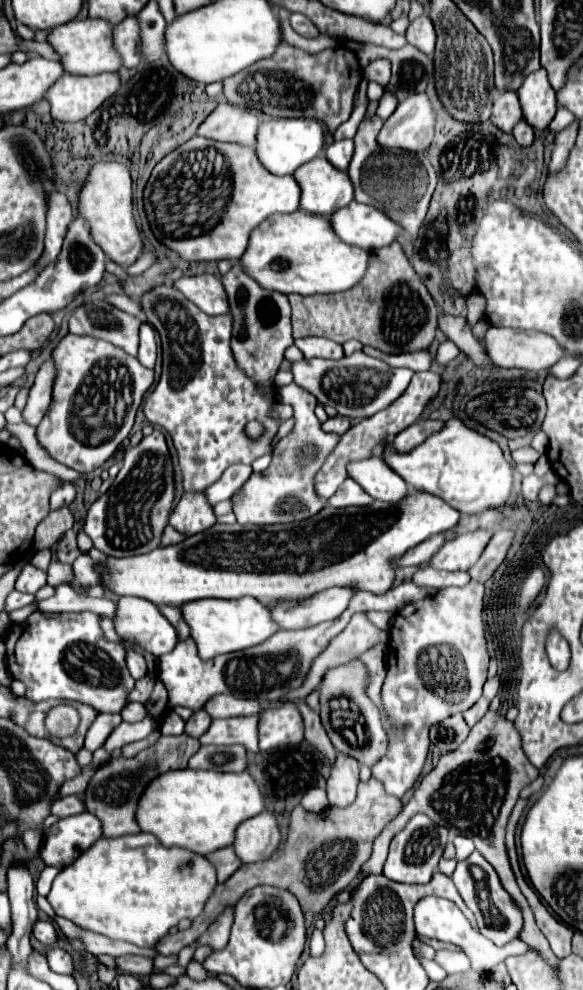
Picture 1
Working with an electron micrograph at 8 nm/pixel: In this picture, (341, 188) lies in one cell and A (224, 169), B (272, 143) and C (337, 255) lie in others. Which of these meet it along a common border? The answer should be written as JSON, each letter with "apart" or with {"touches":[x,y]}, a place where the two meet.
{"A":{"touches":[300,189]},"B":{"touches":[306,162]},"C":{"touches":[314,212]}}

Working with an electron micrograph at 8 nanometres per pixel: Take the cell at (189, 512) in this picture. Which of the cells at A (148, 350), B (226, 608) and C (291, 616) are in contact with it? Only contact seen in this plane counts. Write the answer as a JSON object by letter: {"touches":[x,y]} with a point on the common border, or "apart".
{"A":"apart","B":"apart","C":"apart"}

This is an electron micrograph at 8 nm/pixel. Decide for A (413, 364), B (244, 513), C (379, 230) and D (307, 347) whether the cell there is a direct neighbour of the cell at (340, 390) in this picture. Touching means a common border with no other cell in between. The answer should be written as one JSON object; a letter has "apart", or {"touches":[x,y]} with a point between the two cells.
{"A":{"touches":[388,363]},"B":{"touches":[306,391]},"C":"apart","D":{"touches":[323,357]}}

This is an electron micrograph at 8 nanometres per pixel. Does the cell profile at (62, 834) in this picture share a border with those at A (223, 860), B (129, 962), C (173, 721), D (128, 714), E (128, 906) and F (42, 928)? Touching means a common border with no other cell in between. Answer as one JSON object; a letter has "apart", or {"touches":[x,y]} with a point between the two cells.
{"A":"apart","B":"apart","C":"apart","D":"apart","E":{"touches":[82,853]},"F":"apart"}

